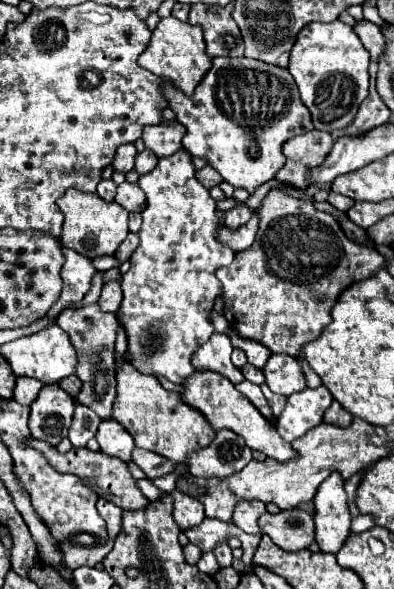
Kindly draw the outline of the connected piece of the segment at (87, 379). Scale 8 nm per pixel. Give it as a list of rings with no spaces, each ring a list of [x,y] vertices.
[[[91,303],[91,305],[83,305],[83,307],[67,307],[57,317],[57,325],[69,335],[69,339],[77,351],[77,357],[79,357],[77,377],[83,381],[83,389],[75,401],[91,407],[101,419],[111,417],[111,405],[113,405],[115,393],[117,393],[115,391],[117,389],[115,357],[113,357],[117,329],[119,329],[117,315],[105,313],[99,309],[97,303]]]

